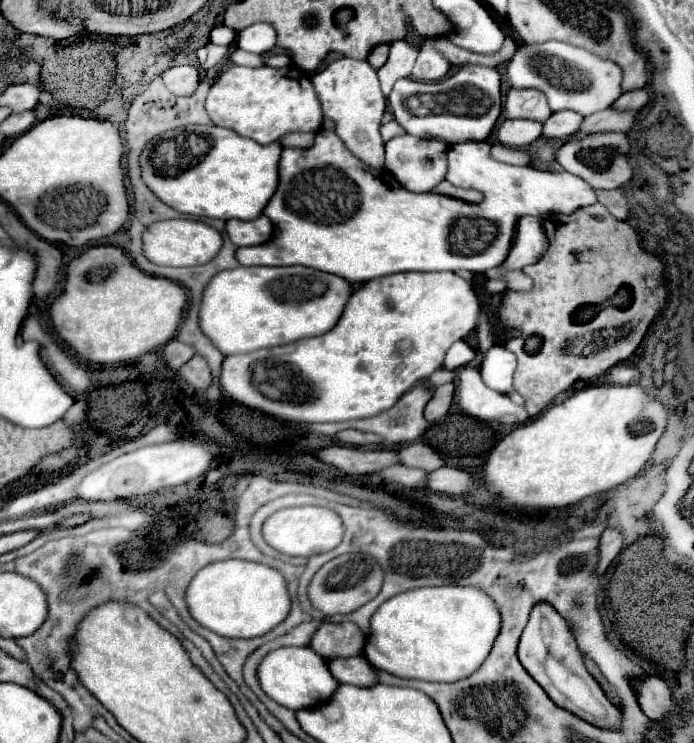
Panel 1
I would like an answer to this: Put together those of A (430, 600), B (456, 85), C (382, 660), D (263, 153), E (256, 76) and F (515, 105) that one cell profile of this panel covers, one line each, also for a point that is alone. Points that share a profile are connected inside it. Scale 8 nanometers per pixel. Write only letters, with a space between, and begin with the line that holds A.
A C
B
D
E
F

